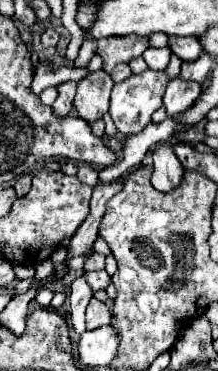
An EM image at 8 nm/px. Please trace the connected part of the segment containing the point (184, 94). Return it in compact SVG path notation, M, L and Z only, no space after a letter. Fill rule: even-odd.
M173 79L171 85L167 85L165 97L163 97L163 105L167 109L169 117L175 115L183 115L185 111L189 111L195 101L201 95L201 85L195 85L193 81L183 81L183 79Z

